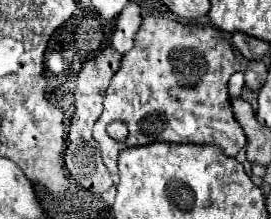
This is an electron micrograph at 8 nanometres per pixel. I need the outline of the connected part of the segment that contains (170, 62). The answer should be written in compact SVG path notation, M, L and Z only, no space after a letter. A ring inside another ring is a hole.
M145 16L135 36L135 46L123 56L121 68L105 92L105 108L93 128L93 138L99 142L101 158L113 180L119 180L117 156L129 146L143 146L161 140L175 144L215 144L223 154L235 156L245 146L245 132L233 116L227 92L227 82L235 70L239 70L239 60L217 28ZM171 110L189 110L195 118L195 130L181 136L169 124L169 120L179 122L179 118L167 118L177 114ZM115 120L123 122L129 130L125 142L115 142L105 132L105 126Z

